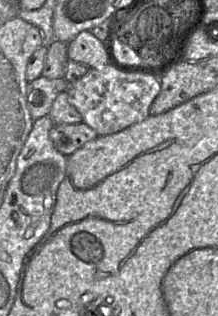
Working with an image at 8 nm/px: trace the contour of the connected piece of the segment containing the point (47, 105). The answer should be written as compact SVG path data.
M41 76L31 82L28 82L27 107L34 121L41 117L49 115L54 100L60 93L66 92L68 86L69 84L65 80L65 78L48 79L44 76Z

